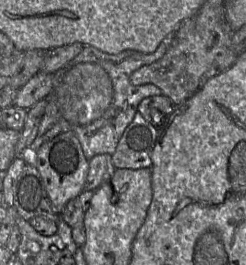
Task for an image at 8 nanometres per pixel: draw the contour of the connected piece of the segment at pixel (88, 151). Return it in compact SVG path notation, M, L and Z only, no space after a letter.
M163 40L156 51L150 54L132 50L108 54L95 47L84 46L74 59L53 74L45 114L54 117L62 131L76 134L88 161L99 154L112 155L123 132L138 112L139 103L144 98L163 95L154 84L132 85L131 74L161 59L168 46L169 40Z

